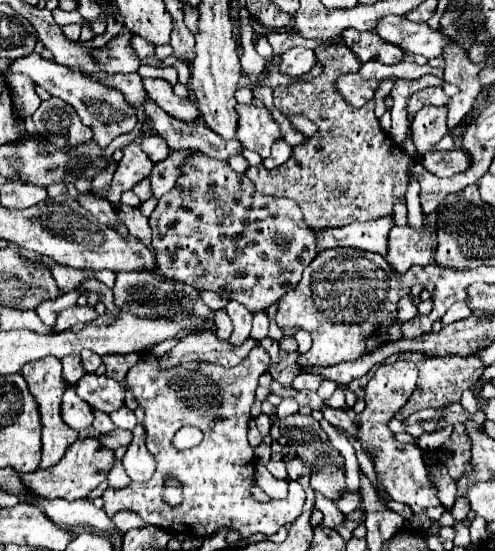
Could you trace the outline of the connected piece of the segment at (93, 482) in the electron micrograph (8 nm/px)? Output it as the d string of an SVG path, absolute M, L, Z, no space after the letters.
M78 439L66 449L66 455L54 467L38 469L34 473L24 473L20 475L20 481L36 497L42 497L42 499L60 497L60 499L76 501L76 499L84 499L92 489L96 489L104 481L104 475L110 471L112 465L114 465L114 453L102 447L98 439Z

